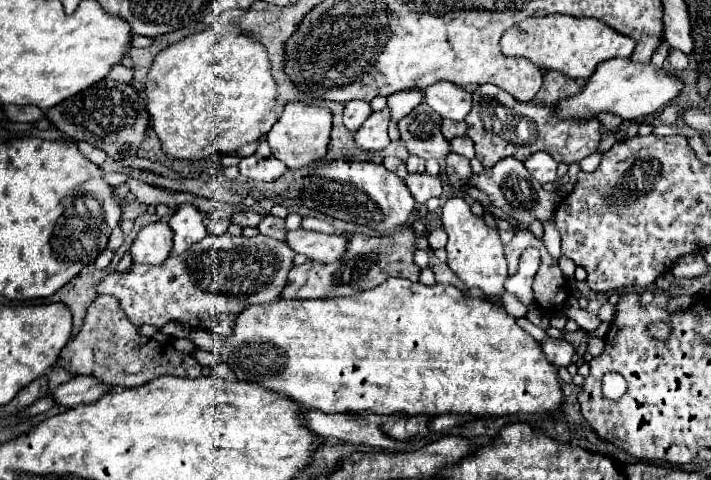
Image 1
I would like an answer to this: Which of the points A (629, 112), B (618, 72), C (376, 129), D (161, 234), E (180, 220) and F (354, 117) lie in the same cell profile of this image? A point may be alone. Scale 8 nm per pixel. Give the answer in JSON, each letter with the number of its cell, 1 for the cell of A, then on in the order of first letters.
{"A":1,"B":1,"C":2,"D":3,"E":4,"F":5}

